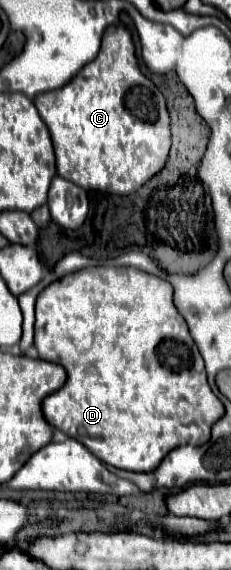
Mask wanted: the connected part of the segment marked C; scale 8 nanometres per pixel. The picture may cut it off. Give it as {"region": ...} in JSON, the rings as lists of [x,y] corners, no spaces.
{"region":[[[109,26],[97,58],[63,88],[37,96],[35,106],[53,138],[57,174],[85,190],[127,196],[165,166],[171,148],[167,102],[139,70],[133,38],[123,26]]]}

